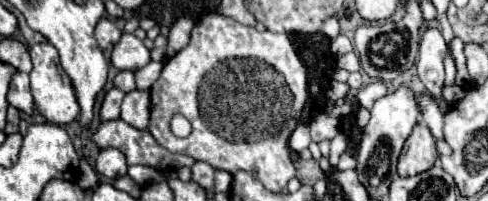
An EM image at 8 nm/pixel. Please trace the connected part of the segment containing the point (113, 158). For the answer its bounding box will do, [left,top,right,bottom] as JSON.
[97,149,127,179]

